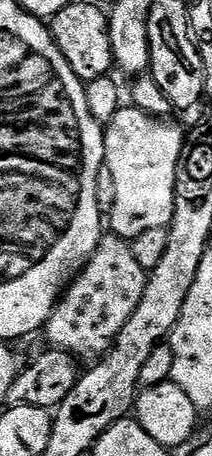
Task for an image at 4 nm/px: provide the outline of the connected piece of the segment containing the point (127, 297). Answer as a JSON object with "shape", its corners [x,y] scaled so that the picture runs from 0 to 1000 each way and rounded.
{"shape":[[[538,511],[491,513],[486,526],[458,537],[458,546],[439,555],[439,564],[420,564],[420,572],[392,586],[387,594],[335,614],[316,636],[297,640],[278,662],[259,667],[259,684],[222,697],[212,728],[222,726],[222,743],[241,750],[226,754],[245,763],[288,770],[330,770],[358,783],[387,783],[396,779],[401,785],[429,787],[410,792],[448,792],[500,779],[519,770],[524,759],[538,757],[552,730],[571,730],[571,721],[590,721],[590,704],[608,704],[608,695],[627,695],[627,678],[646,678],[646,669],[665,669],[665,643],[684,643],[698,601],[703,596],[684,590],[665,590],[665,581],[646,581],[642,568],[627,564],[627,546],[604,526],[575,524],[566,515]]]}

